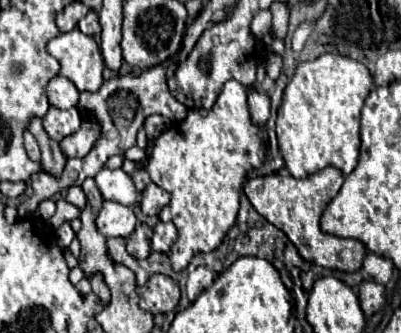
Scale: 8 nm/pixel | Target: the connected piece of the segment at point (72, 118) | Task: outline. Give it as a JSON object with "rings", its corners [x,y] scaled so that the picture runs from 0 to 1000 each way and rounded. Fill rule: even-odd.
{"rings":[[[125,321],[105,363],[110,363],[115,399],[120,399],[125,417],[135,417],[135,423],[155,423],[155,417],[170,411],[175,399],[195,393],[195,375],[204,369],[195,327],[155,333],[155,327],[145,327],[145,321]]]}

